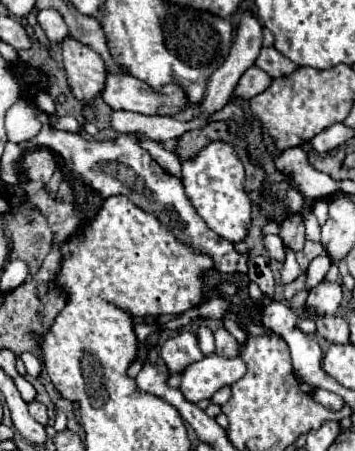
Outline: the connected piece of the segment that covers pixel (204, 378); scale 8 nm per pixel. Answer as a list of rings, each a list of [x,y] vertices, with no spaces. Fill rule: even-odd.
[[[210,355],[192,363],[182,373],[180,391],[186,401],[198,403],[202,399],[210,399],[220,387],[236,383],[244,373],[246,363],[240,357],[224,359],[220,355]]]

